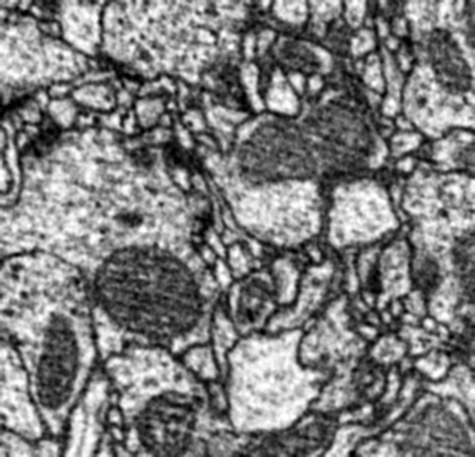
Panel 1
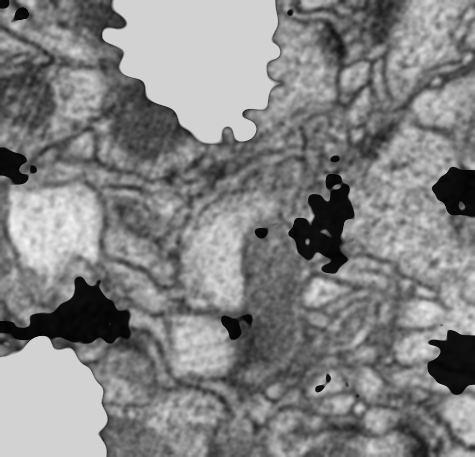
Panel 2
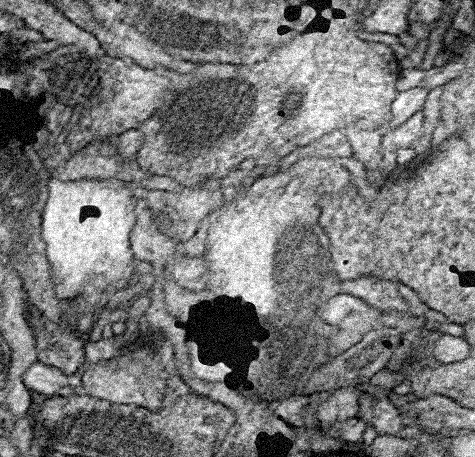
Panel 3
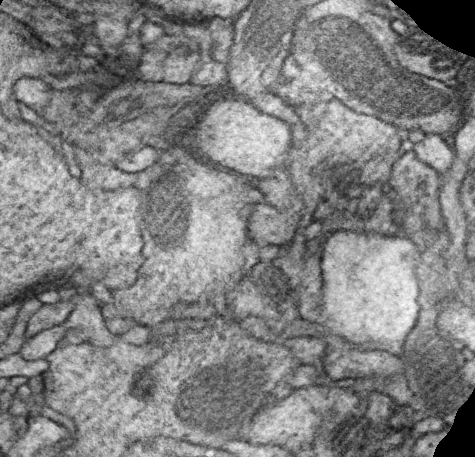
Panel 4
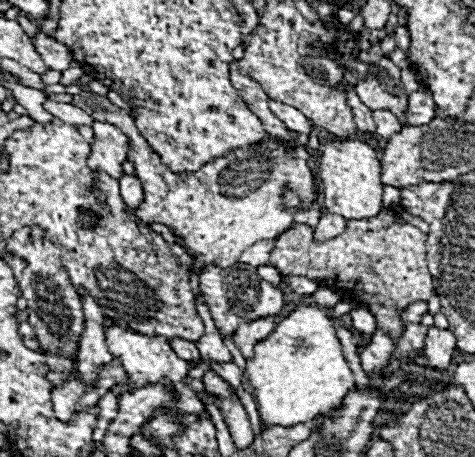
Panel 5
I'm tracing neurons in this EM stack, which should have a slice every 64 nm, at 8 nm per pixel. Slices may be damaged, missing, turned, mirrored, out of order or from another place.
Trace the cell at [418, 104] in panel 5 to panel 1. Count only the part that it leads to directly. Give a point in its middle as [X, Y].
[404, 142]

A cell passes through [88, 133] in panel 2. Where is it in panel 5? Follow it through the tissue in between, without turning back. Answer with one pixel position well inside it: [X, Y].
[187, 351]

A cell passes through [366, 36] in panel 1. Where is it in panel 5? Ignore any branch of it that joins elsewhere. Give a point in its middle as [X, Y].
[376, 13]

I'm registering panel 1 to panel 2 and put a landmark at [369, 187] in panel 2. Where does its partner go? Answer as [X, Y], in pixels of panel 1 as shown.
[171, 75]

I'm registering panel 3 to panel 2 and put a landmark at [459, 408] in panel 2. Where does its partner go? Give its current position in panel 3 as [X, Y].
[467, 446]

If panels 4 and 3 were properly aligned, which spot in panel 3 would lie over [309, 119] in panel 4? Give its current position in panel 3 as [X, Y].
[178, 386]

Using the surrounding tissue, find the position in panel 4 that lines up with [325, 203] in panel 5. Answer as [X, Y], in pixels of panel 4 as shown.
[242, 174]

